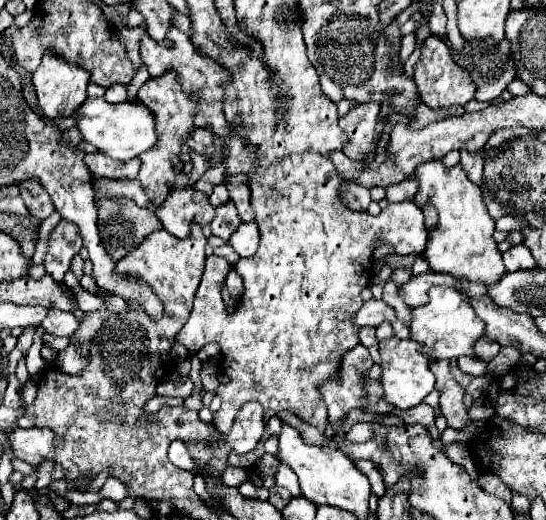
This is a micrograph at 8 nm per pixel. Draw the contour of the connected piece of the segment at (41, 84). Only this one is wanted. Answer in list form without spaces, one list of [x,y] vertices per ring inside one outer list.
[[[47,50],[43,54],[43,60],[41,60],[39,68],[33,72],[33,84],[35,84],[37,98],[39,98],[41,114],[47,116],[47,118],[71,116],[75,112],[75,108],[81,104],[81,100],[87,98],[89,82],[91,82],[91,74],[87,70],[83,70],[77,64],[71,64],[71,62],[63,60],[53,50]]]

